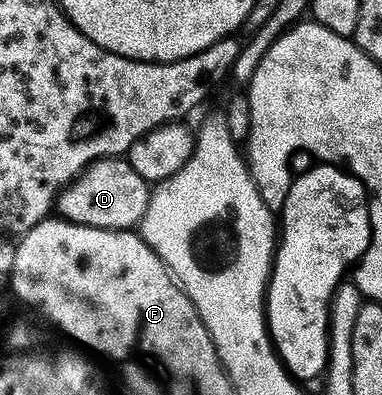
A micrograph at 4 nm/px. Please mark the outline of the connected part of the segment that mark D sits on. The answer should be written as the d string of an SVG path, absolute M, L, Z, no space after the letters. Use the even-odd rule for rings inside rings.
M103 158L74 179L56 200L55 209L65 222L103 230L135 231L150 208L153 187L124 158Z

